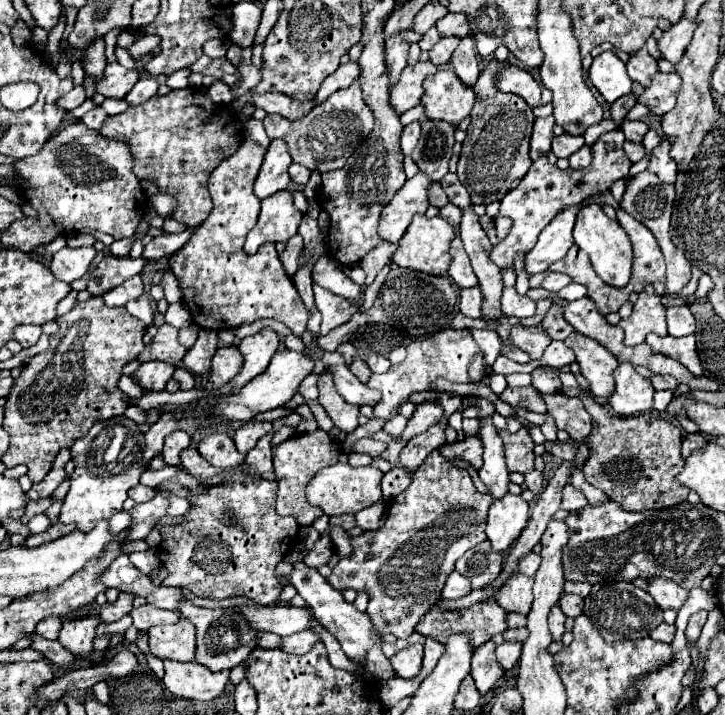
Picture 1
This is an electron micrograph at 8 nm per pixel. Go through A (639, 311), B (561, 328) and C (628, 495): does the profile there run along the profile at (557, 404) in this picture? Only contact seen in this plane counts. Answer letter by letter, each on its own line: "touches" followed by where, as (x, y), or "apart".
A: apart
B: apart
C: touches (589, 414)

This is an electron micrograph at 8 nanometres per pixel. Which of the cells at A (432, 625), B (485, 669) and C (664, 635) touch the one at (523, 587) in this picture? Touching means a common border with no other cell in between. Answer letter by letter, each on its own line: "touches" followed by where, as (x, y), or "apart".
A: touches (499, 605)
B: apart
C: apart

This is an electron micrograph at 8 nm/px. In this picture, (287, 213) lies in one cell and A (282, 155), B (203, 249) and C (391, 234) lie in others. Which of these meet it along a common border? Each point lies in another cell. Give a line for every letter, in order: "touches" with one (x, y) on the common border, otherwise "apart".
A: touches (275, 193)
B: touches (250, 230)
C: apart

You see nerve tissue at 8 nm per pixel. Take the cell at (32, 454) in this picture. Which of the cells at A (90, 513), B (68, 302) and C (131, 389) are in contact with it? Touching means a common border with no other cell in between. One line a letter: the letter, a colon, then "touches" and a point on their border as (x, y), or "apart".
A: touches (91, 427)
B: touches (66, 312)
C: touches (120, 389)

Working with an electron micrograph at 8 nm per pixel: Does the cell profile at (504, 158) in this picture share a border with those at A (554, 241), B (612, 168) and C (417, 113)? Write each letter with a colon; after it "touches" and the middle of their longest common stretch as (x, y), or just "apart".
A: apart
B: touches (519, 182)
C: apart

